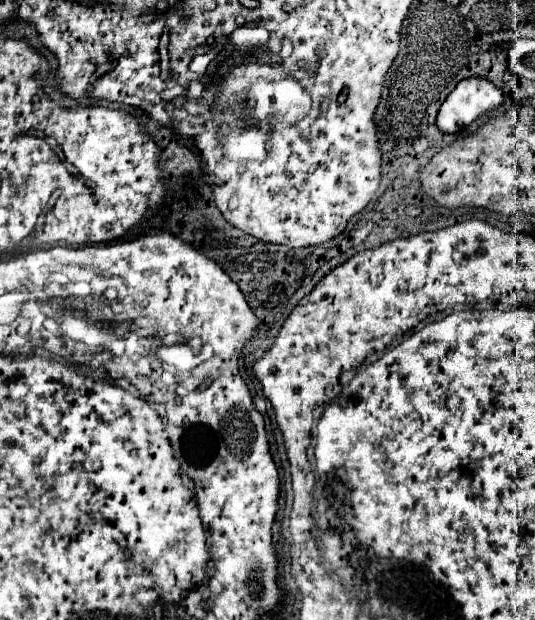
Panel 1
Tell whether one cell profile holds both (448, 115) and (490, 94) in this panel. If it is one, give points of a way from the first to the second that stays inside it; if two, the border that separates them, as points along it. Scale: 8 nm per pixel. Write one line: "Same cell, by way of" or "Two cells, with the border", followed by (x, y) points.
Same cell, by way of (458, 107)

